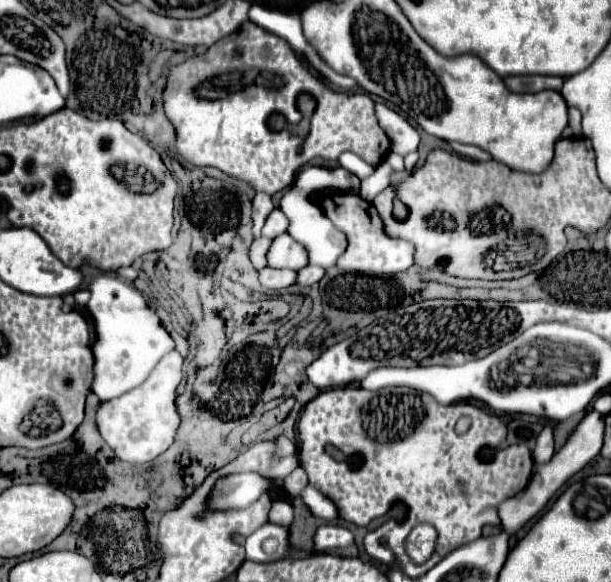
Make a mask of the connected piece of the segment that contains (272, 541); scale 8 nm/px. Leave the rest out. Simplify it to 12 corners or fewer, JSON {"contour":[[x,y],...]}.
{"contour":[[271,522],[247,538],[247,560],[309,558],[291,550],[287,528]]}

